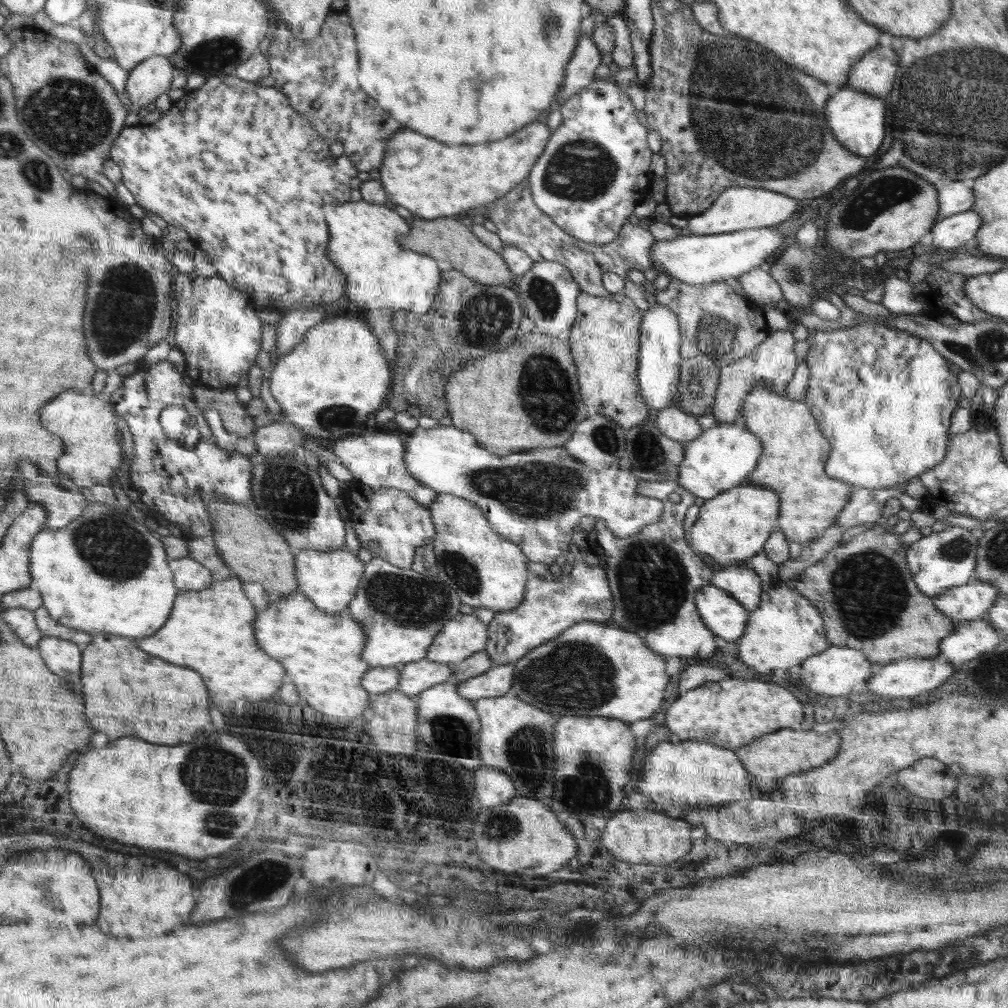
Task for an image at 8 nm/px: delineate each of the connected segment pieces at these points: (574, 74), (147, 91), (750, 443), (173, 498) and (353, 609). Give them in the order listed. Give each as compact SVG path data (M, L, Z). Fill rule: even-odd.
M580 37L572 58L566 66L567 74L562 82L563 88L555 100L558 104L566 102L570 97L586 89L596 77L594 70L600 66L602 55L591 37Z
M158 54L147 58L129 71L125 86L126 96L133 107L148 106L170 88L172 78L174 64L169 57Z
M742 422L719 423L685 445L684 458L678 465L677 483L681 488L705 501L717 494L745 483L756 468L763 446L758 436L748 431Z
M164 360L152 367L142 371L136 371L125 376L122 385L115 391L108 394L108 401L114 405L116 414L126 422L130 434L134 441L132 464L129 469L130 484L138 492L140 503L145 509L156 510L164 520L179 528L182 532L190 532L194 537L203 537L214 534L214 525L210 521L210 513L206 514L206 509L202 504L210 505L215 499L226 499L227 501L244 504L248 509L258 510L254 506L254 495L252 493L252 480L254 480L254 465L250 463L247 455L232 453L232 458L228 458L226 450L220 450L216 446L216 438L212 436L206 420L197 413L197 406L193 402L193 394L190 392L190 385L186 386L182 382L182 376L174 369L174 365L168 360ZM172 405L184 406L192 413L196 413L196 423L200 431L200 439L195 446L185 446L183 442L168 439L160 424L161 412Z
M372 557L358 586L358 593L346 611L366 629L368 642L362 659L370 668L376 668L406 665L425 658L436 634L459 613L460 604L456 591L438 576L400 568L386 558Z

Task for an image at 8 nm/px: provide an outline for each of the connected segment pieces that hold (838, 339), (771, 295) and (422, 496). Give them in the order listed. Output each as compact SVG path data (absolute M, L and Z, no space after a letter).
M875 320L864 321L856 327L836 329L834 331L818 331L814 336L814 343L810 345L805 356L808 369L810 369L809 381L807 384L806 396L803 402L806 403L810 414L816 419L819 431L830 443L831 451L824 465L824 472L834 479L841 480L846 484L852 484L856 488L890 488L898 484L907 484L914 476L936 466L944 457L950 442L950 423L953 412L958 408L958 400L961 397L961 388L957 379L950 370L950 363L944 355L932 348L930 342L910 335L905 331L896 331L886 325L880 325Z
M760 267L753 268L736 278L744 290L745 298L754 301L758 306L776 306L783 298L780 286Z
M378 432L353 435L334 441L328 447L340 459L340 462L348 468L354 479L359 480L362 484L370 486L372 490L379 488L397 488L403 490L406 494L410 494L416 502L422 503L424 506L430 506L431 502L437 500L440 495L430 486L424 486L422 482L414 479L404 466L404 448L407 442L394 434L385 434Z

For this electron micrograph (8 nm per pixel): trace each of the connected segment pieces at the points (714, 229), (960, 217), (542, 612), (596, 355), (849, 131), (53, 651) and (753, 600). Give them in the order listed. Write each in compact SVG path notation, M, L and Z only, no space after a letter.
M728 188L719 194L710 208L703 213L697 214L688 220L688 227L684 232L687 234L720 234L734 230L746 230L748 228L774 227L792 218L796 212L798 202L794 198L788 198L782 193L773 190L755 188Z
M971 208L943 218L929 230L932 232L931 245L944 251L958 250L967 240L975 237L981 224L982 218Z
M575 562L570 574L558 578L536 577L526 586L524 601L515 609L500 611L487 625L489 641L483 650L489 654L493 666L502 666L519 661L532 649L559 637L567 628L580 621L603 623L610 620L614 603L606 571L586 562Z
M581 293L578 296L576 321L566 336L569 341L572 359L578 371L580 394L586 406L592 406L596 412L617 422L625 430L634 428L644 419L651 416L649 408L639 393L638 360L640 328L643 313L634 304L621 304L614 300Z
M842 86L840 92L836 92L824 103L824 114L829 129L846 150L864 158L878 150L884 138L884 112L886 112L884 100L874 98L872 94L862 94L860 90Z
M43 637L36 646L43 661L52 666L58 678L68 678L68 682L80 682L80 648L70 639Z
M749 562L717 567L711 584L730 593L746 610L756 610L760 604L760 578Z

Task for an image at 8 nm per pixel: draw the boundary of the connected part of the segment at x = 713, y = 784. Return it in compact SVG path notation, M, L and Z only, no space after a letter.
M708 741L658 744L648 756L645 756L643 763L644 769L634 790L652 798L654 809L658 813L664 812L668 806L672 809L679 806L684 808L686 804L712 806L752 798L750 774L745 770L742 761L738 760L736 753L721 746L714 746Z

